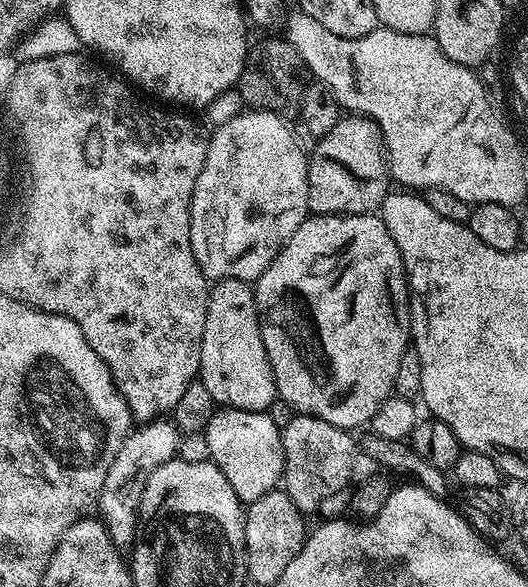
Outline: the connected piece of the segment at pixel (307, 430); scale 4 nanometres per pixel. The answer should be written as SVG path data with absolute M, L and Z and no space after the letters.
M293 414L290 425L282 428L280 440L284 450L282 490L294 501L302 513L319 512L322 501L334 493L345 490L352 479L352 466L356 463L358 443L351 439L343 427L330 425L313 415Z

